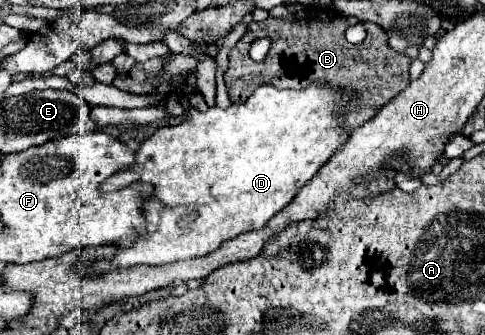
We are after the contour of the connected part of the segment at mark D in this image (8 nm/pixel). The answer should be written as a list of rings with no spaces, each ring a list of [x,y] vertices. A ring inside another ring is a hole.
[[[316,83],[316,85],[310,85],[308,89],[300,89],[300,91],[294,91],[294,89],[276,89],[272,85],[260,85],[250,97],[246,103],[242,105],[232,105],[228,109],[220,109],[220,107],[212,107],[208,109],[206,113],[200,113],[196,109],[190,109],[190,115],[186,121],[178,123],[178,125],[170,125],[170,127],[162,127],[162,129],[156,129],[154,135],[150,135],[142,145],[140,149],[136,151],[136,157],[134,157],[134,165],[124,169],[124,171],[118,171],[114,173],[112,177],[108,177],[100,189],[104,193],[110,193],[110,191],[118,191],[118,189],[124,189],[132,183],[150,183],[154,187],[152,195],[146,197],[144,205],[142,205],[142,211],[144,211],[144,219],[146,219],[146,237],[144,235],[138,235],[138,239],[134,241],[132,247],[118,247],[118,251],[114,253],[112,261],[98,261],[94,263],[94,269],[92,273],[100,275],[108,269],[114,269],[114,267],[134,267],[134,265],[166,265],[166,263],[174,263],[174,261],[180,261],[180,259],[192,259],[192,257],[204,257],[208,253],[212,253],[214,249],[218,249],[226,239],[234,239],[238,237],[240,233],[246,233],[246,231],[256,231],[256,229],[262,229],[266,225],[266,221],[270,221],[280,209],[284,209],[292,199],[294,195],[304,187],[304,183],[308,183],[316,171],[332,157],[332,153],[340,147],[342,143],[342,125],[334,119],[334,113],[340,111],[338,105],[332,105],[334,101],[334,91],[330,85],[324,85],[324,83]]]

